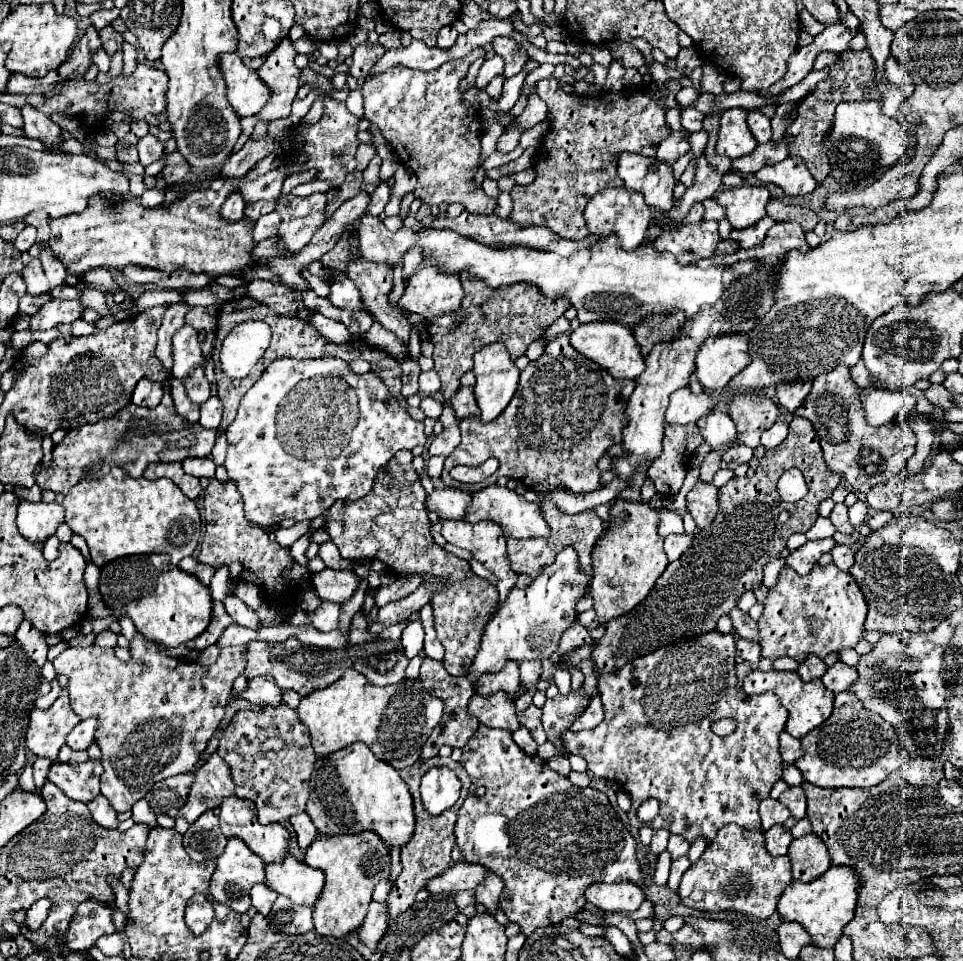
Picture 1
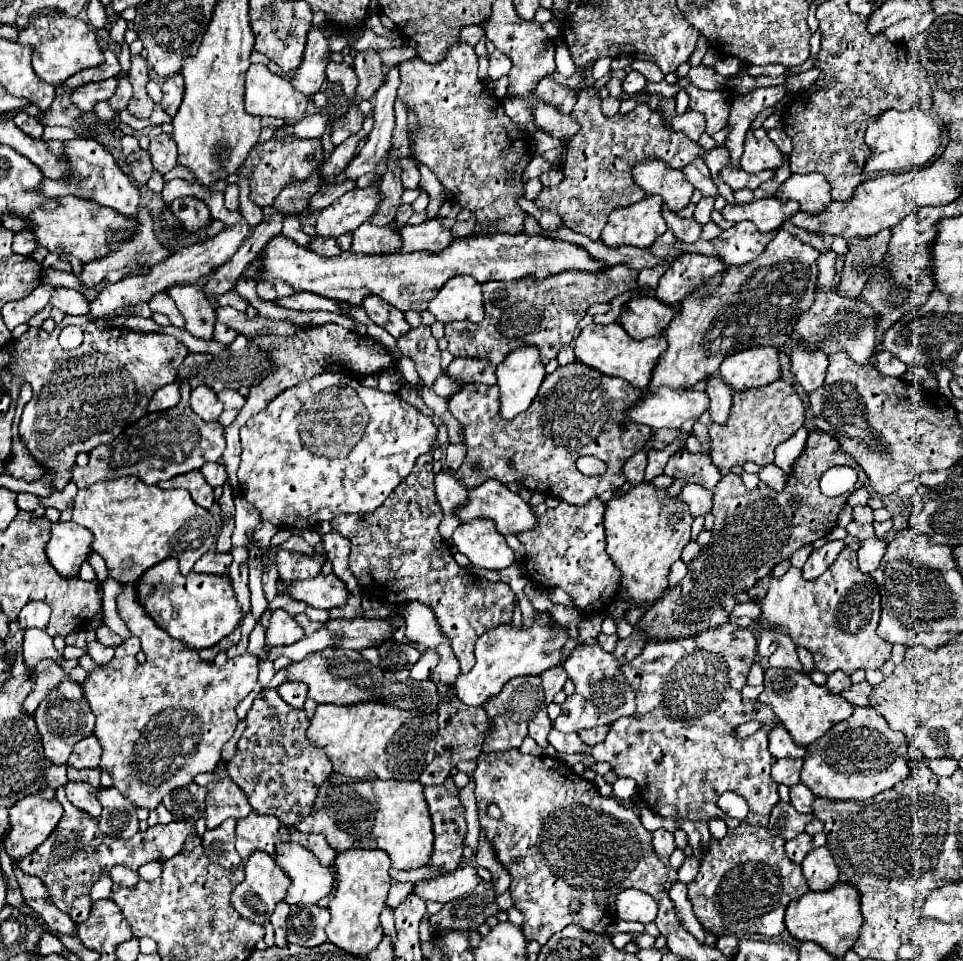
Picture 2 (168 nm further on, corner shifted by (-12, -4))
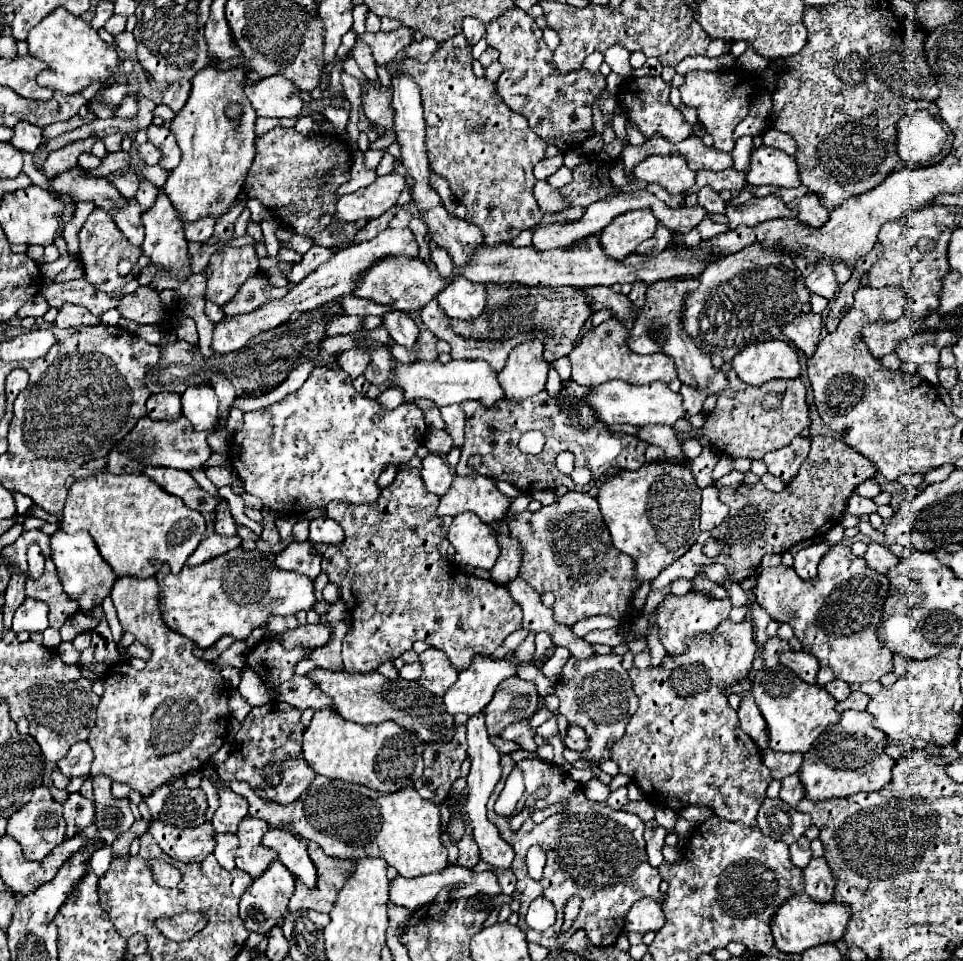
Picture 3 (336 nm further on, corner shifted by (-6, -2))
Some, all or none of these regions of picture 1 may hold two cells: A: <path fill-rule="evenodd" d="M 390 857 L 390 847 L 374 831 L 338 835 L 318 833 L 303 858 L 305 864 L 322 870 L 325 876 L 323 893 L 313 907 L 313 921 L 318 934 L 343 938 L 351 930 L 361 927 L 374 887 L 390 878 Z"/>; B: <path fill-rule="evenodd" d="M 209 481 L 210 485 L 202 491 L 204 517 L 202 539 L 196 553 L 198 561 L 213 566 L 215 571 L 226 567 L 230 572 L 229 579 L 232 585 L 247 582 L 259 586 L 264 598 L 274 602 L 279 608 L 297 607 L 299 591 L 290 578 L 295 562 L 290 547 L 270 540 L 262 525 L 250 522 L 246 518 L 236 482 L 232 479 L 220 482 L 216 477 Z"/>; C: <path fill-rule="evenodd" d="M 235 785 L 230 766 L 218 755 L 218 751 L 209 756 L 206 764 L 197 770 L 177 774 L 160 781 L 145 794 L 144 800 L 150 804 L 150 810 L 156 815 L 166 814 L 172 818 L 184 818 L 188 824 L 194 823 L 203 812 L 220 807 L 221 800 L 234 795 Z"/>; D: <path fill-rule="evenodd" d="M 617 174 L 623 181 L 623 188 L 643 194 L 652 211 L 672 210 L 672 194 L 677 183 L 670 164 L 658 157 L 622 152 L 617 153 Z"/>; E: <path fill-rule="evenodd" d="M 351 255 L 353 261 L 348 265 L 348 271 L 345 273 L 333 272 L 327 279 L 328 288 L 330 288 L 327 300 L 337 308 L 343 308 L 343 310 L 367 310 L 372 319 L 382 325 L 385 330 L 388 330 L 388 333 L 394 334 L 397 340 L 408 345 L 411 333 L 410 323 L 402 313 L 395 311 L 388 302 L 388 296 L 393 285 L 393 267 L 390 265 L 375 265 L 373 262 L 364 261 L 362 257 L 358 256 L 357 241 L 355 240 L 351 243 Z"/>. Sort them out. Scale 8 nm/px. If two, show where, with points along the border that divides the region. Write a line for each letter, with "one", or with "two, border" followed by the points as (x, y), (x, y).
A: one
B: one
C: two, border (195, 773), (187, 797), (177, 810), (177, 816)
D: one
E: two, border (345, 272), (345, 275), (356, 286), (361, 303), (366, 309)

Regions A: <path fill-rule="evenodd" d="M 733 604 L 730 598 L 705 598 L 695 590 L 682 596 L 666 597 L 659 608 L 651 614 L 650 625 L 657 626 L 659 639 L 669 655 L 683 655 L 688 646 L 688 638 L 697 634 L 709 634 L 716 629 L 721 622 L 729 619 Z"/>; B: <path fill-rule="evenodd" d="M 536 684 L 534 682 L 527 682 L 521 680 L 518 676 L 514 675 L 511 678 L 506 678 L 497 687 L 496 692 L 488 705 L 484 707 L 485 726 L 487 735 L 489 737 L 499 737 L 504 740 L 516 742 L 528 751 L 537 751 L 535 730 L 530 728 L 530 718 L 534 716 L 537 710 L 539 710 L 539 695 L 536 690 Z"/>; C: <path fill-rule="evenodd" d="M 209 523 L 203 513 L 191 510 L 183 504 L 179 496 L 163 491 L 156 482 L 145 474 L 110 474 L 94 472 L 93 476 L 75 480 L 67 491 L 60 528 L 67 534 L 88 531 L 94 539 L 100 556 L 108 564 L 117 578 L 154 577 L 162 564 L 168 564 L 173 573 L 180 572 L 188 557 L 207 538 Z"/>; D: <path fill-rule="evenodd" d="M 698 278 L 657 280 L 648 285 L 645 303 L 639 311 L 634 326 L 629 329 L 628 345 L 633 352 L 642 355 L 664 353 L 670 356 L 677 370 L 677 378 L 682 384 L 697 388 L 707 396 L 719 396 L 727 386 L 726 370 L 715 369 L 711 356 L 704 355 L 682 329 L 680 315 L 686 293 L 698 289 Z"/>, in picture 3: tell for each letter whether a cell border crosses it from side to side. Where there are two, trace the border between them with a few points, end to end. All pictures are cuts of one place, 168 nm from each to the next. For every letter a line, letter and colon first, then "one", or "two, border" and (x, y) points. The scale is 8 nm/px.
A: one
B: two, border (529, 719), (526, 718), (512, 723), (499, 736)
C: one
D: one

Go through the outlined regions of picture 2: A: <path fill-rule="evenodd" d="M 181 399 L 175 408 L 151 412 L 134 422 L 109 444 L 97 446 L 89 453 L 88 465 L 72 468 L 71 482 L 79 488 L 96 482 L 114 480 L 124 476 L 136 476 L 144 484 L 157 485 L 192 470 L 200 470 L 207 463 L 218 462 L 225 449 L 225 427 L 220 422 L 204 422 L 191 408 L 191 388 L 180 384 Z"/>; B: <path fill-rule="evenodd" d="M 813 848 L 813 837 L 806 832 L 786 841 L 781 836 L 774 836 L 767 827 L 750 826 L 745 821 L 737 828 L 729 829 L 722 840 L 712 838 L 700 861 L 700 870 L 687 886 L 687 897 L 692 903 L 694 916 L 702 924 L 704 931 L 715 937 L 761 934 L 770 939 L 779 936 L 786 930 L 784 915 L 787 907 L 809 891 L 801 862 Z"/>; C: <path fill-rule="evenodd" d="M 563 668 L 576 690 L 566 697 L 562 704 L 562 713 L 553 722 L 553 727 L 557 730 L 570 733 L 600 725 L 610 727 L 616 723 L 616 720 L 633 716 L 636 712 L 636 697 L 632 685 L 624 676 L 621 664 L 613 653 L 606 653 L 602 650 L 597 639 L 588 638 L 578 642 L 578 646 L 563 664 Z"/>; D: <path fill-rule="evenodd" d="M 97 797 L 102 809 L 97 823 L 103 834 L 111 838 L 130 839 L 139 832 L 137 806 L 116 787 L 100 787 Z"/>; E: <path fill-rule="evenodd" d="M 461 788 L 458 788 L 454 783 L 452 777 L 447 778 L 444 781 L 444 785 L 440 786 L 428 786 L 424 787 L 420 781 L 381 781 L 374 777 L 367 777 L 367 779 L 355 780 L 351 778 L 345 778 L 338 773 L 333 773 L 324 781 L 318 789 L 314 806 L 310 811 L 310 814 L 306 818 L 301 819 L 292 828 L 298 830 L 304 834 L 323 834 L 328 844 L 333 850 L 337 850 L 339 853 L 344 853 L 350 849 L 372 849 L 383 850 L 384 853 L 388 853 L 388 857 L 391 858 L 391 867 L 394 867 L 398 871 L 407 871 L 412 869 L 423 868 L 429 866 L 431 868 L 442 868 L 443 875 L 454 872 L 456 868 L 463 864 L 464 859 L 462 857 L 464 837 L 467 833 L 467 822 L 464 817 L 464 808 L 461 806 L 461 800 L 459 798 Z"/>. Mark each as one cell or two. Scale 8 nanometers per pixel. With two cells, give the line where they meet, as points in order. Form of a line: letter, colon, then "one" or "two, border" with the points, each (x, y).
A: one
B: two, border (787, 841), (784, 844), (785, 853), (793, 861), (800, 864)
C: one
D: one
E: two, border (424, 787), (422, 791), (428, 806), (434, 837), (429, 865)

